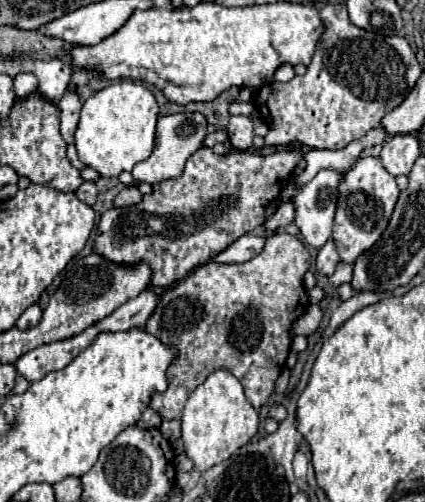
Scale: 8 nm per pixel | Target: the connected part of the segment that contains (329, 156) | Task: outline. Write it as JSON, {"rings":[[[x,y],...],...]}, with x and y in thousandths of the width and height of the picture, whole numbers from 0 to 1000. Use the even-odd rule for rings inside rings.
{"rings":[[[882,255],[873,263],[864,263],[854,275],[831,279],[826,287],[816,287],[807,299],[727,299],[718,307],[722,319],[722,335],[718,343],[699,355],[699,363],[689,371],[671,371],[661,378],[661,390],[652,390],[652,402],[671,398],[671,390],[689,390],[689,382],[699,382],[699,375],[708,375],[713,367],[722,367],[751,339],[760,335],[784,335],[784,339],[821,339],[826,323],[859,299],[873,295],[882,287],[896,287],[906,279],[906,263],[896,263],[896,255]]]}

